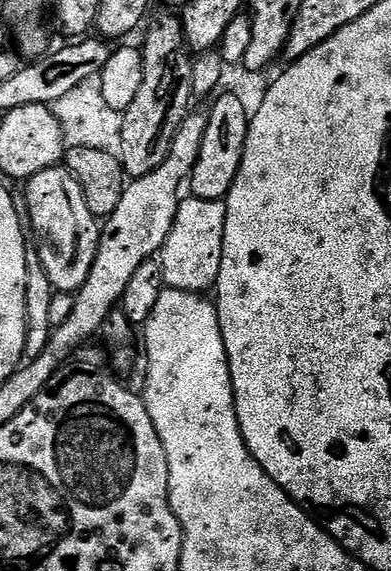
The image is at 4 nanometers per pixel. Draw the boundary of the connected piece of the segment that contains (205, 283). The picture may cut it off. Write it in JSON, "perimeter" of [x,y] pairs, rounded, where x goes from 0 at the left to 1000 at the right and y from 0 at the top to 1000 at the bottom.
{"perimeter":[[[491,342],[460,350],[432,415],[402,450],[427,503],[512,515],[547,501],[563,478],[565,443],[573,440],[578,371],[573,350],[509,349]]]}

